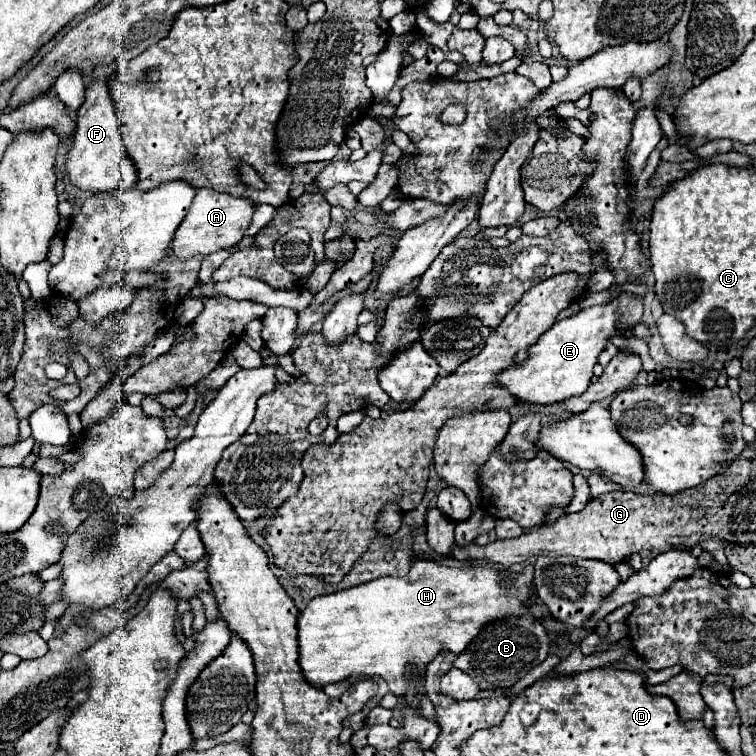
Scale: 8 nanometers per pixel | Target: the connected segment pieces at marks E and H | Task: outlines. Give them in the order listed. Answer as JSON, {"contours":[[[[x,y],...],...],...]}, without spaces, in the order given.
{"contours":[[[[622,294],[610,304],[584,308],[576,316],[552,324],[552,328],[548,328],[540,340],[536,340],[532,350],[528,350],[528,358],[522,364],[512,364],[512,368],[496,376],[496,384],[500,384],[500,388],[508,388],[508,392],[518,398],[518,404],[530,406],[548,406],[564,402],[572,396],[580,396],[590,384],[598,354],[604,350],[604,344],[610,340],[610,336],[616,336],[618,332],[616,322],[632,328],[640,320],[642,302],[632,294]]],[[[420,560],[410,563],[408,576],[394,578],[384,576],[342,592],[334,592],[328,596],[318,596],[310,600],[304,612],[298,618],[298,644],[300,644],[300,668],[306,680],[318,688],[340,682],[350,674],[366,674],[366,676],[382,676],[388,682],[388,688],[394,696],[404,698],[408,692],[406,684],[406,666],[410,672],[418,674],[420,682],[416,686],[418,694],[418,708],[426,720],[436,718],[436,710],[426,696],[424,688],[424,674],[426,666],[440,654],[440,652],[454,652],[460,654],[468,644],[484,630],[484,626],[504,620],[508,616],[524,616],[534,600],[532,583],[535,569],[526,566],[516,578],[510,578],[506,570],[484,566],[444,566],[432,560]]]]}

